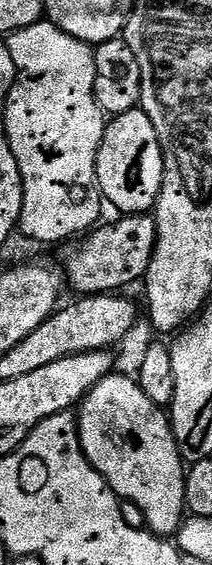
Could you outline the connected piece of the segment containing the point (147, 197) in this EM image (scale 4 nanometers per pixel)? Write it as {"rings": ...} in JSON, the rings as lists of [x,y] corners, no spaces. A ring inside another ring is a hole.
{"rings":[[[140,108],[115,114],[106,123],[106,131],[96,160],[97,184],[102,197],[126,216],[142,216],[153,211],[162,191],[164,160],[162,149],[152,128],[152,120]]]}

